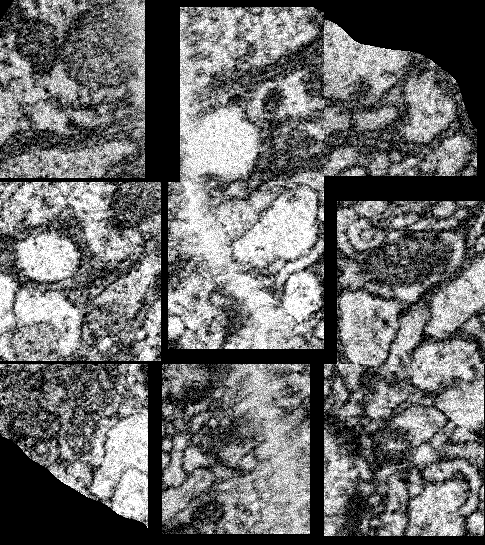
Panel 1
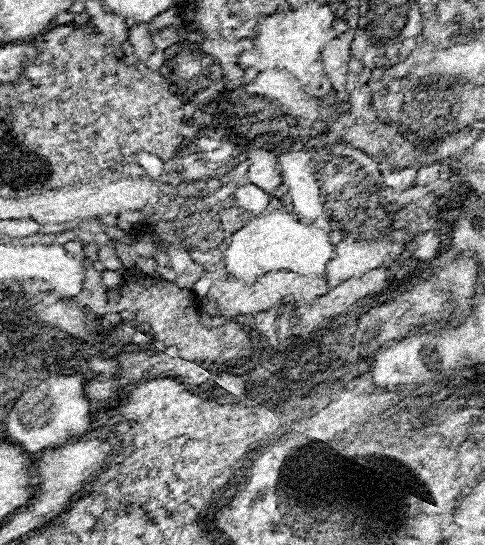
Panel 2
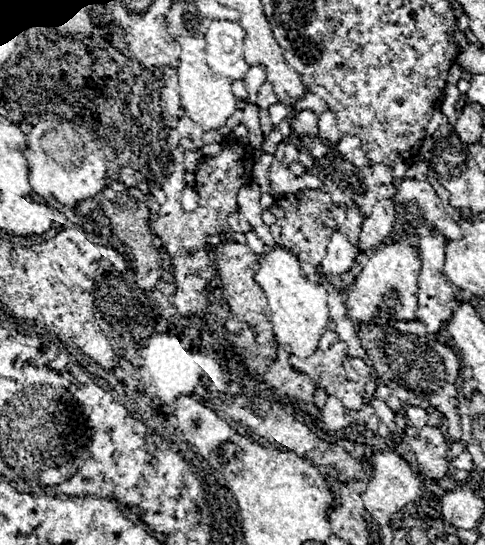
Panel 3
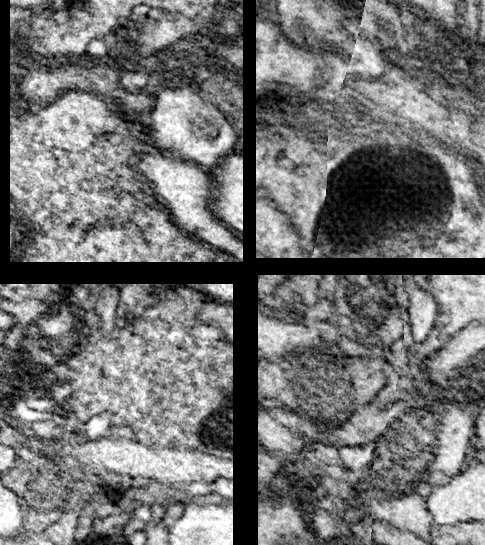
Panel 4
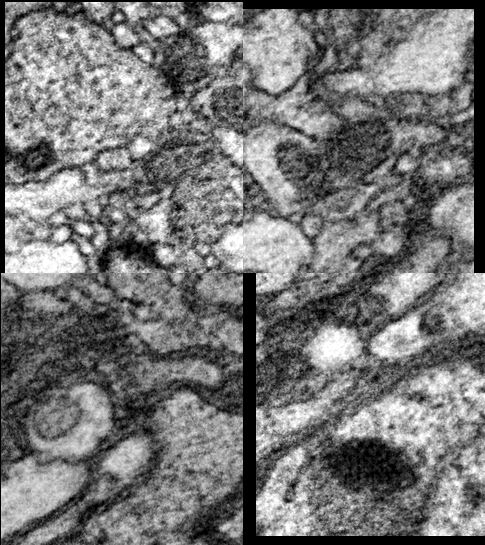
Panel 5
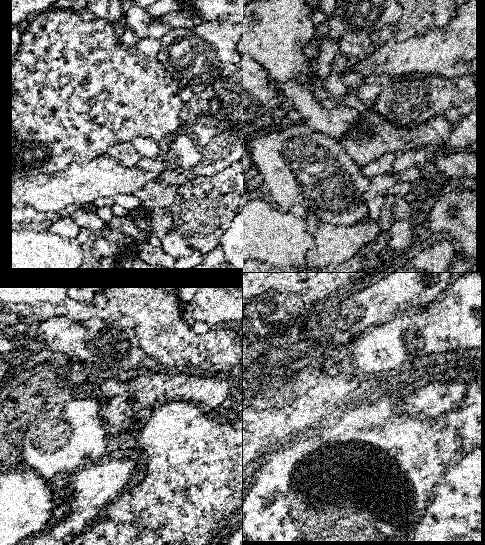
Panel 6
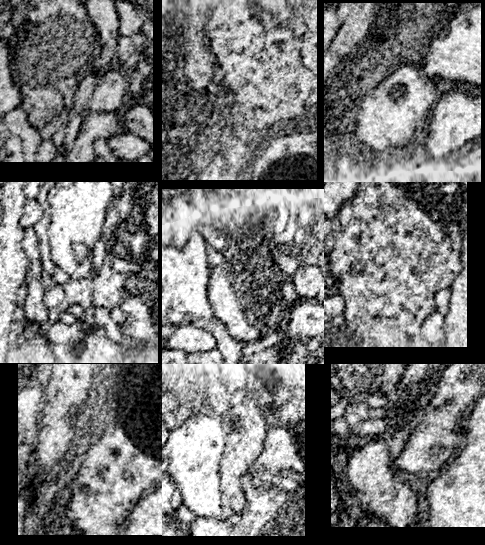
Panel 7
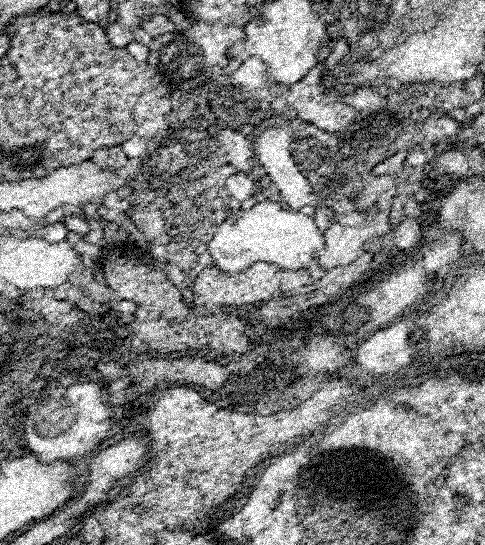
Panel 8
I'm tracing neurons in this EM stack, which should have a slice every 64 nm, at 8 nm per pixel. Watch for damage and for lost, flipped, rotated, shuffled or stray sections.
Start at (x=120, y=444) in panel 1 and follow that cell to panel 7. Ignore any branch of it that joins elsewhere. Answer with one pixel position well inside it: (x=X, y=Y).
(x=77, y=212)

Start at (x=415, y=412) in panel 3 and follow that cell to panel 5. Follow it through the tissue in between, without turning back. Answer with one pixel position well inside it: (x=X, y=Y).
(x=405, y=164)

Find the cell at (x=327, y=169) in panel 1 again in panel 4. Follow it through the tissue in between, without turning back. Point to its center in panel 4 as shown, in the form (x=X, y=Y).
(x=325, y=528)

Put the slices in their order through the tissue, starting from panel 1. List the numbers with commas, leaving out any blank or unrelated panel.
1, 3, 5, 8, 6, 2, 4, 7

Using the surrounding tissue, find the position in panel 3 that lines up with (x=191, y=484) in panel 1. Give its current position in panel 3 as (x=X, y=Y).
(x=278, y=71)

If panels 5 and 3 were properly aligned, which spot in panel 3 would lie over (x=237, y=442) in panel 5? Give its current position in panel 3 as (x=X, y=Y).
(x=66, y=308)

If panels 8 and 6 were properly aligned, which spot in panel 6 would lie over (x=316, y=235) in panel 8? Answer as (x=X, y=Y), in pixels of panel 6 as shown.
(x=307, y=234)

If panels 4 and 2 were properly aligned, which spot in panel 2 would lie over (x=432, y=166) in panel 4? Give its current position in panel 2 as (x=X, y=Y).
(x=295, y=458)

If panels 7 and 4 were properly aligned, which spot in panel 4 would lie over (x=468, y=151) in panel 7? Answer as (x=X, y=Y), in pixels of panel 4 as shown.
(x=161, y=203)

